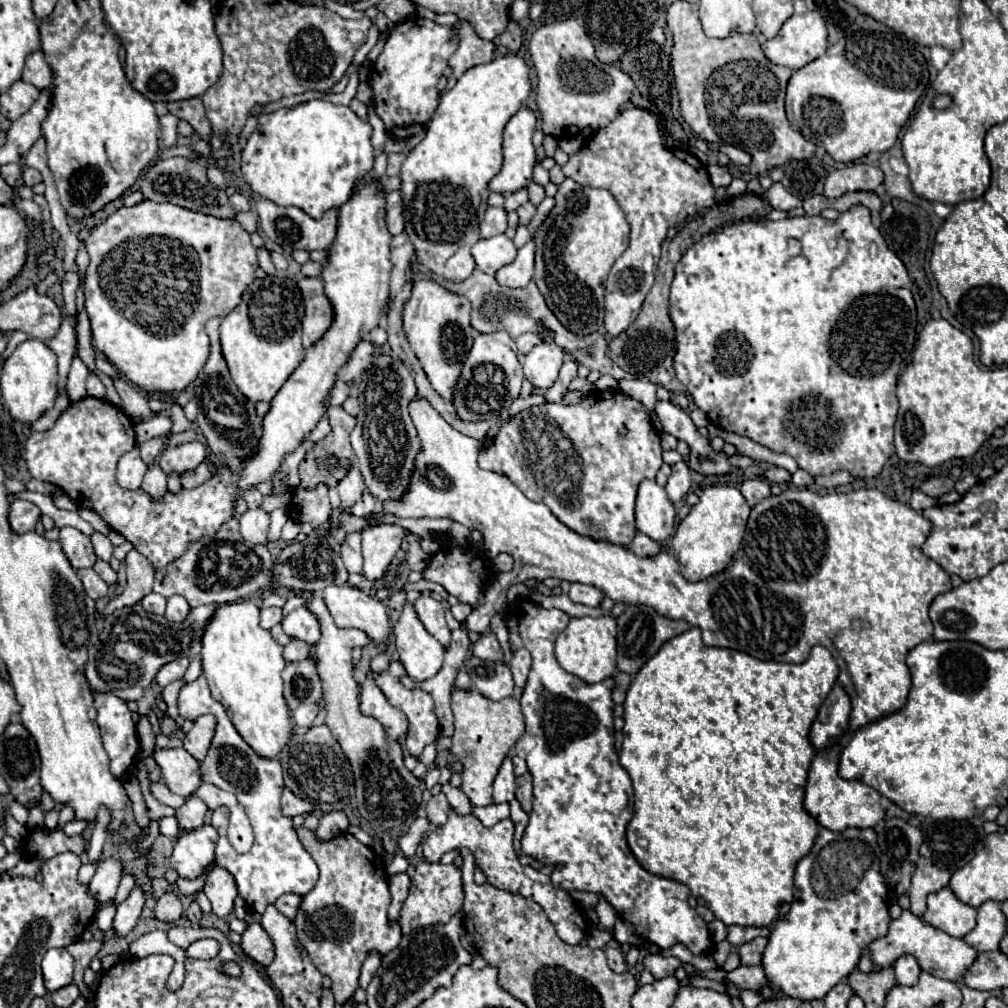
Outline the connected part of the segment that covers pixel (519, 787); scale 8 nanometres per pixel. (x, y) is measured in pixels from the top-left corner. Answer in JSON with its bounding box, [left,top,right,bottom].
[516,773,534,813]

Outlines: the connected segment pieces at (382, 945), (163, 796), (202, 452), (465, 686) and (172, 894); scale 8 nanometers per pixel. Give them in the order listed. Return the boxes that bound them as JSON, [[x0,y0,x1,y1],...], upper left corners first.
[[292,827,402,1005],[150,781,186,809],[160,441,206,473],[452,669,472,691],[156,891,182,923]]

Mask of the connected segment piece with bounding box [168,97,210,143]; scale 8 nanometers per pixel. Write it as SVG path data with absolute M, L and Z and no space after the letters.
M192 97L192 99L182 99L182 101L174 101L168 105L168 111L172 115L176 115L178 119L184 119L188 121L196 133L208 143L208 137L210 137L210 125L208 125L208 119L204 115L204 105L202 105L202 99L200 97Z

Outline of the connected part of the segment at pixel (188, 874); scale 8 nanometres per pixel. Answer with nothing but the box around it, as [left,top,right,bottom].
[172,825,218,879]

